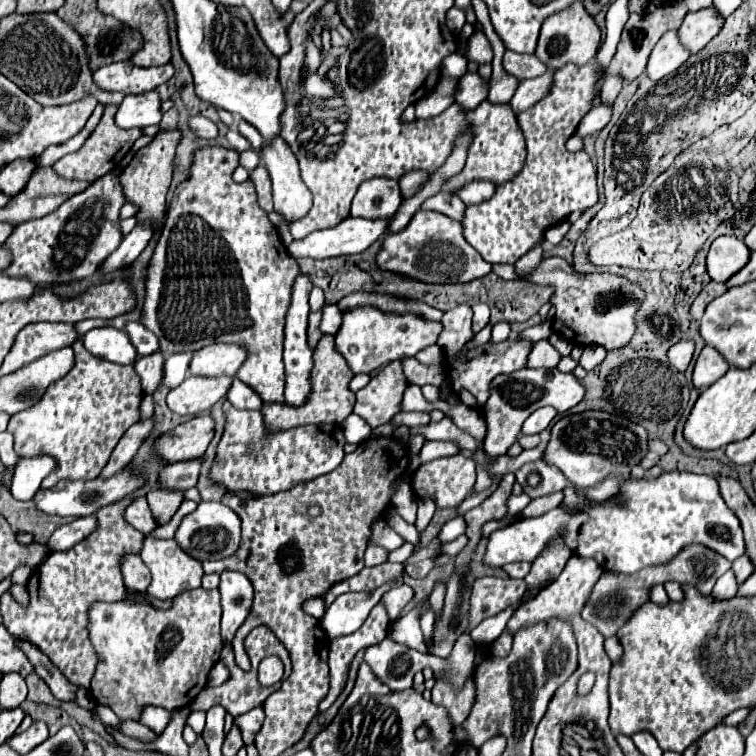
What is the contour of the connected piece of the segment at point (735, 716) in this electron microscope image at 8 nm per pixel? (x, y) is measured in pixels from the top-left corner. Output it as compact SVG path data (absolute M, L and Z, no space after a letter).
M741 708L737 710L737 712L731 712L729 716L725 716L723 720L721 720L721 724L725 724L725 726L737 726L745 716L748 716L751 708Z

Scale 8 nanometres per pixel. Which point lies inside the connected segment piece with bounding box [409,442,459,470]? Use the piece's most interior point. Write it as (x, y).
(430, 450)

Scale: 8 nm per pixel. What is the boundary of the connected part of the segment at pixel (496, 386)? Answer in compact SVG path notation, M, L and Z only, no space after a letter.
M557 368L549 370L515 370L513 374L501 374L493 378L489 386L489 402L485 402L485 422L487 422L487 436L485 436L485 452L489 456L499 456L509 450L521 432L523 420L541 406L553 406L557 412L565 412L581 402L585 396L585 388L573 374L563 374Z

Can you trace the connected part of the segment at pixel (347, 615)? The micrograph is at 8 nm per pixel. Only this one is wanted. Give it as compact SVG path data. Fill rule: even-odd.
M381 586L381 590L375 590L375 594L361 594L361 592L349 592L341 594L323 614L321 626L329 638L345 636L349 632L355 632L365 618L369 616L371 608L379 602L381 594L389 590L391 586Z

